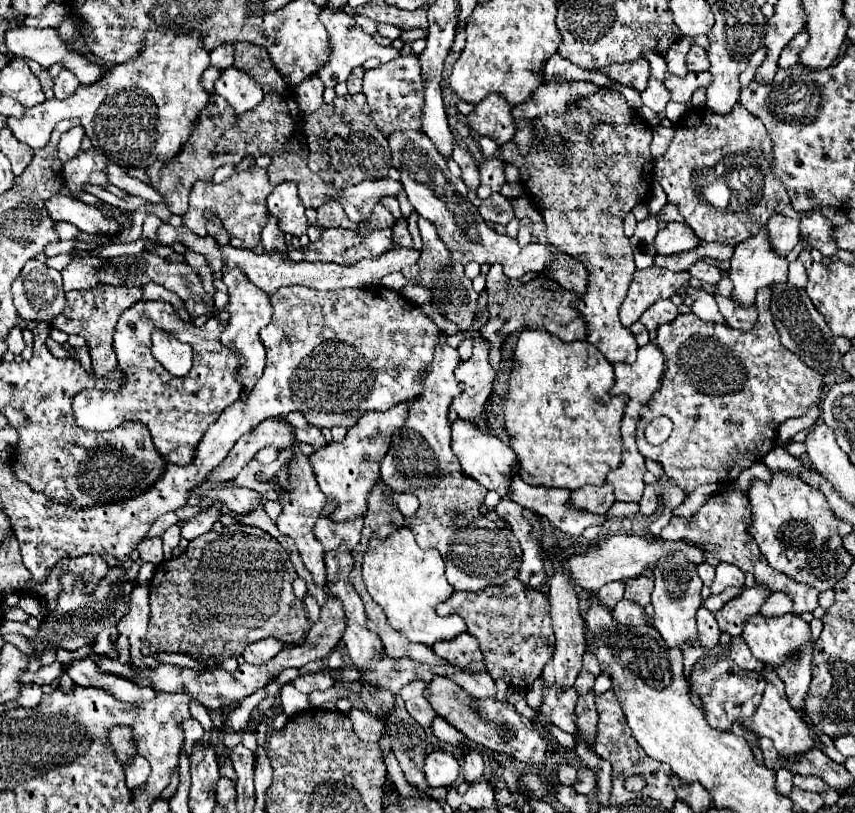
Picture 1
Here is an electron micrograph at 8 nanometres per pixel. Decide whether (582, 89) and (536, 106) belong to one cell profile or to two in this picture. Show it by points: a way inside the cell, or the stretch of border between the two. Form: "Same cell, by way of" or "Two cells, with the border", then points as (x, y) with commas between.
Same cell, by way of (560, 97)

